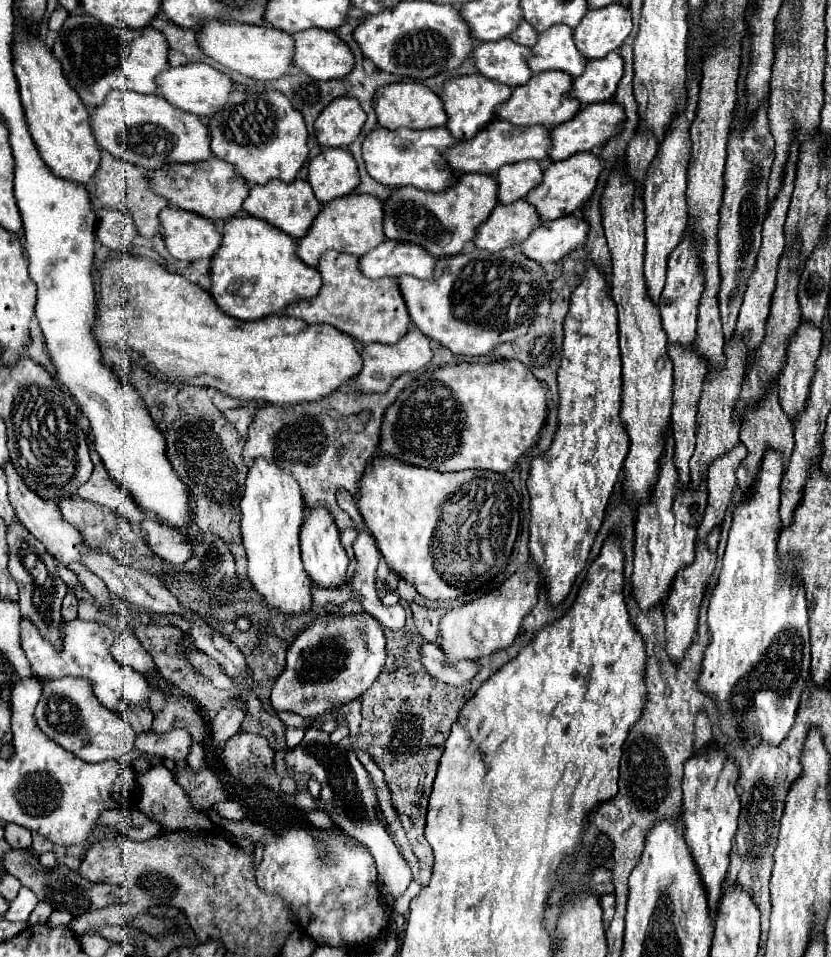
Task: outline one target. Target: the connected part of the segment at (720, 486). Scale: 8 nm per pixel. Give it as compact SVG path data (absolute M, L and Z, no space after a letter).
M740 444L726 456L718 458L716 464L708 468L708 476L706 476L708 506L698 528L698 530L706 530L706 536L714 528L722 526L726 512L732 506L732 494L736 486L736 468L744 460L744 456L746 456L746 448Z

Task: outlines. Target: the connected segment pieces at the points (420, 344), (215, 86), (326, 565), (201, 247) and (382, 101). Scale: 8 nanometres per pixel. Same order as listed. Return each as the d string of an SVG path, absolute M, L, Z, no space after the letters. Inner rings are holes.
M412 328L400 342L386 346L386 344L368 344L362 350L362 360L364 360L364 368L362 372L356 376L358 382L358 390L360 392L386 392L390 388L390 384L400 378L406 372L416 372L418 368L424 368L430 364L432 360L432 346L428 336L424 336L418 328Z
M186 64L178 68L168 68L158 76L158 86L162 96L170 104L200 118L214 116L220 108L224 108L224 104L228 104L228 96L234 92L234 82L230 80L230 76L214 70L208 64Z
M312 508L306 510L304 514L304 524L302 524L302 534L300 534L300 548L302 548L302 564L304 570L308 572L310 580L320 586L320 588L340 588L346 578L348 570L348 556L346 550L340 542L340 530L334 524L334 518L326 508Z
M168 206L160 212L164 242L168 252L186 262L212 258L222 244L222 234L214 222L194 212Z
M400 82L400 84L388 84L378 88L376 92L376 114L378 124L396 130L396 128L436 128L444 126L448 122L448 116L444 112L444 104L436 92L426 88L418 82Z

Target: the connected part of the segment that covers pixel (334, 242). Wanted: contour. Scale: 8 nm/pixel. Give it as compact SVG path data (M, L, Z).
M352 192L350 196L344 196L340 200L332 200L322 206L322 210L320 210L316 222L310 226L308 234L296 242L298 244L298 250L296 250L298 258L308 266L316 266L320 256L328 250L364 256L372 248L386 242L382 218L384 218L384 202L376 196Z

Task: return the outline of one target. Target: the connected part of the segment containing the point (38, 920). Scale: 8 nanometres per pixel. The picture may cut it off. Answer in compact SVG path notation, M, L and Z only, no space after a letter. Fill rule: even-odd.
M38 902L38 906L30 914L30 924L44 924L50 914L52 914L52 906L48 906L44 902Z

